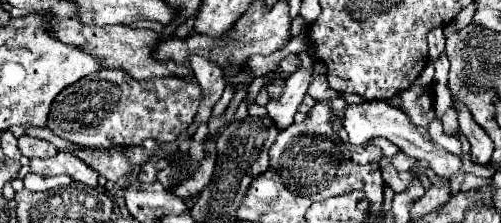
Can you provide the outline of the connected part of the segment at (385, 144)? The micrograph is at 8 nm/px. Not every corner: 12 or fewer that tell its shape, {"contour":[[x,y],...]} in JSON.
{"contour":[[382,137],[371,139],[370,144],[379,146],[383,155],[392,158],[400,150]]}

